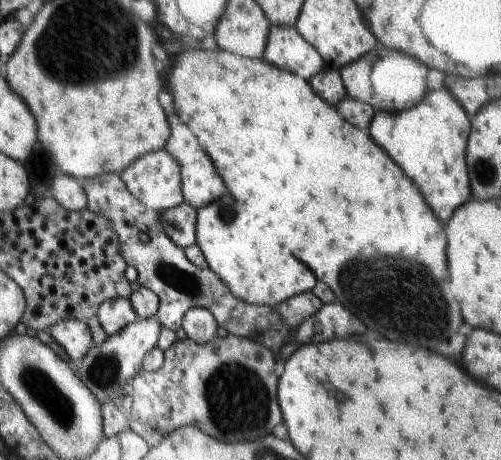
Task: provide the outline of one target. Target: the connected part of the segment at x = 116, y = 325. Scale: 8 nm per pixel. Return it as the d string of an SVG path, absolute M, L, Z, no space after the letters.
M126 298L104 301L98 308L96 318L108 336L115 335L127 324L132 324L139 319L132 303Z

